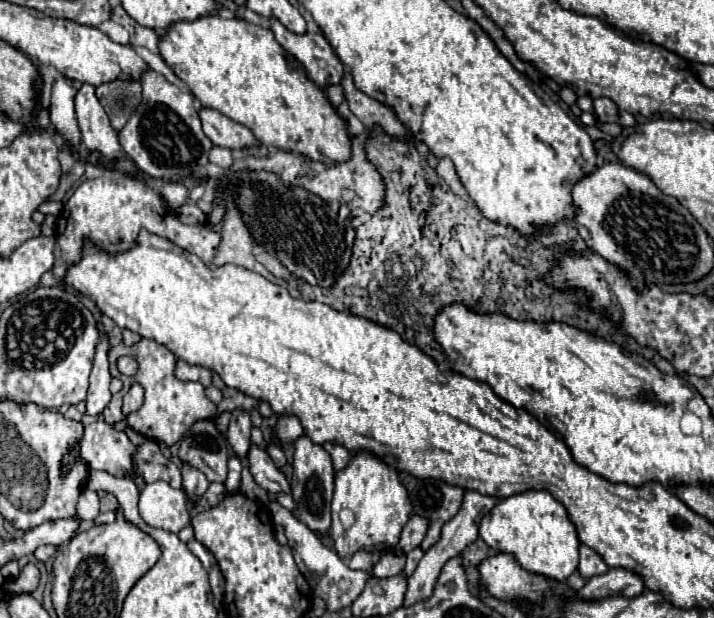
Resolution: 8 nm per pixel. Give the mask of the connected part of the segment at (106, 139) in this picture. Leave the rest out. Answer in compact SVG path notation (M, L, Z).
M81 84L75 94L75 114L81 128L81 142L87 150L101 152L105 162L125 156L121 152L117 132L111 128L109 116L95 96L95 86Z

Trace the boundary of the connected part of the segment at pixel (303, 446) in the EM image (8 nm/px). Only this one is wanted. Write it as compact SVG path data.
M305 434L299 436L295 442L295 454L293 454L293 478L291 478L291 488L293 488L293 500L297 506L295 516L307 524L313 532L321 534L331 528L331 496L333 496L333 462L331 456L325 452L321 444L313 444Z

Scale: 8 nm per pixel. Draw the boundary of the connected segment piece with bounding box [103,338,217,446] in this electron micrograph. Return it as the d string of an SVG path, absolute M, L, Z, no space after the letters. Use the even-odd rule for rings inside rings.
M141 338L137 344L133 346L125 346L125 344L117 344L109 350L109 372L111 376L119 378L123 382L123 388L121 392L113 394L111 402L105 406L103 410L103 416L105 416L105 422L107 424L115 424L117 420L123 420L125 414L121 412L121 398L127 394L129 386L133 382L139 382L143 388L145 388L145 404L137 410L137 426L131 426L135 428L139 434L147 436L149 440L157 440L157 442L165 442L167 446L179 442L185 432L197 422L197 420L211 420L217 416L217 406L205 396L205 388L203 384L199 382L183 382L175 376L175 364L177 364L177 356L165 348L163 344L157 344L153 340L145 340ZM125 354L131 354L131 356L137 356L137 362L139 362L139 372L137 376L133 378L127 378L123 376L117 368L115 368L115 362L117 358L125 356Z

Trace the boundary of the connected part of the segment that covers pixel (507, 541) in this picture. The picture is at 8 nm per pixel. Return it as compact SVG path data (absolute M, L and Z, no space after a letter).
M525 490L503 498L479 524L479 536L499 552L511 552L519 564L535 574L549 576L557 582L567 580L579 564L579 538L569 514L545 490Z

